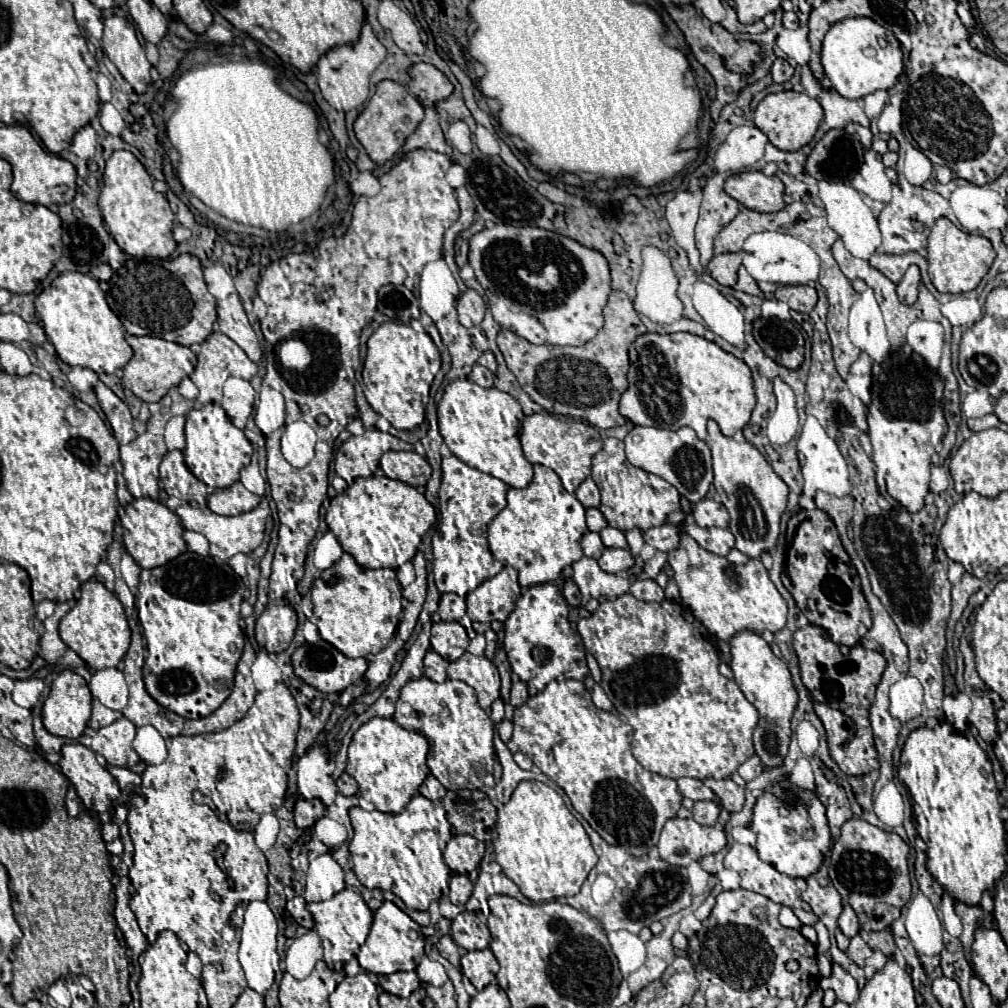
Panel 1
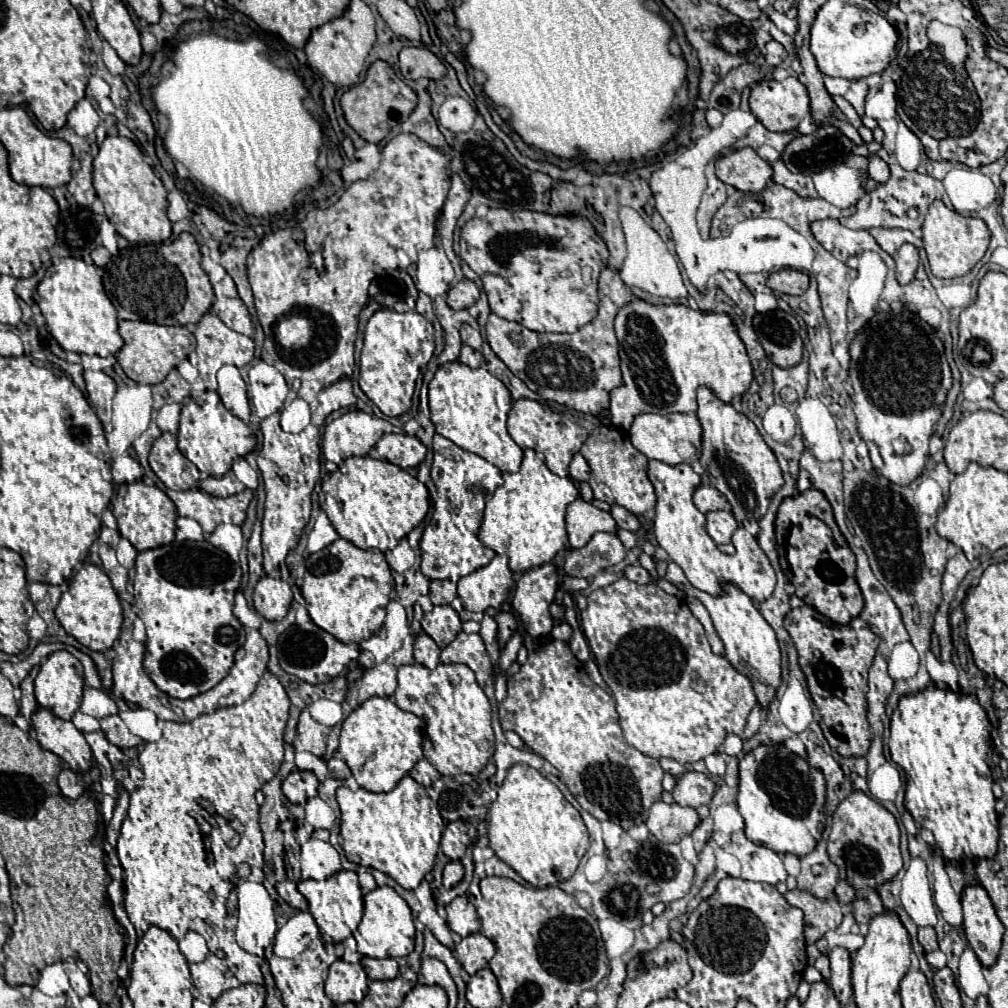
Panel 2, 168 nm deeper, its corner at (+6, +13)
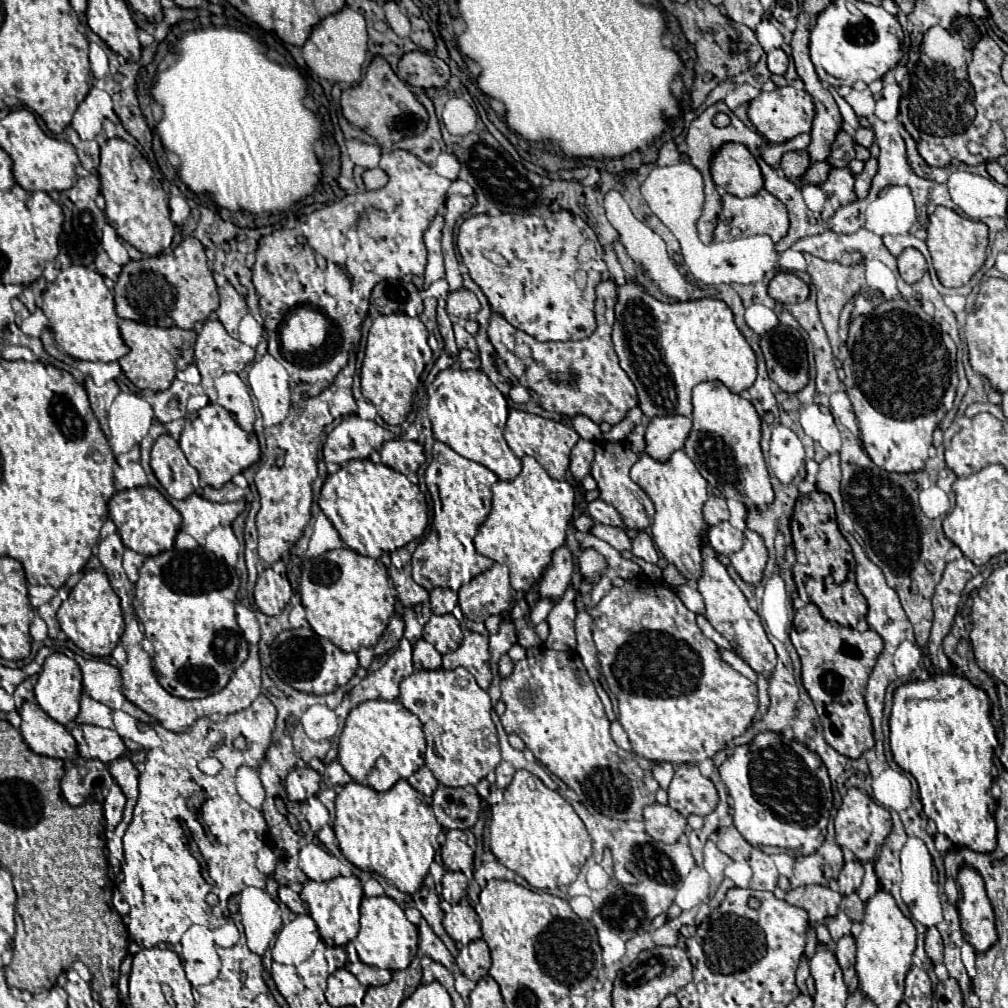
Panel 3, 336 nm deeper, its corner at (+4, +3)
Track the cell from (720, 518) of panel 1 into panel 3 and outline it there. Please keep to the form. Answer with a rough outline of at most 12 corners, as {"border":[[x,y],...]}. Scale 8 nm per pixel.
{"border":[[711,496],[703,506],[703,516],[709,526],[729,520],[727,502]]}

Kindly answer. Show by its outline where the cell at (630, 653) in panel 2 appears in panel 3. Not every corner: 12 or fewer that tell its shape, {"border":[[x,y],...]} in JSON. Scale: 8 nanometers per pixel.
{"border":[[665,582],[591,610],[635,754],[697,764],[757,686]]}

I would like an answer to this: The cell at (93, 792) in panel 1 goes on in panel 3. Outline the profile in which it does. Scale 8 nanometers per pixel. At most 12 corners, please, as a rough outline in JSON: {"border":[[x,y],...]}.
{"border":[[39,704],[19,708],[19,732],[35,754],[71,760],[77,744]]}

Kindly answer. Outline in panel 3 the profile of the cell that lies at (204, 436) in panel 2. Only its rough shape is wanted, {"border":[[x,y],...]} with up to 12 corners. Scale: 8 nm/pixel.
{"border":[[219,404],[187,414],[179,444],[221,488],[259,460],[257,436]]}

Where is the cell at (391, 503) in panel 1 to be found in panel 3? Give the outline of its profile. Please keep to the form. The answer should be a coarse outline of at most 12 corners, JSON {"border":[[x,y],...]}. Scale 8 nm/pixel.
{"border":[[349,460],[319,506],[351,550],[421,538],[427,504],[401,472]]}

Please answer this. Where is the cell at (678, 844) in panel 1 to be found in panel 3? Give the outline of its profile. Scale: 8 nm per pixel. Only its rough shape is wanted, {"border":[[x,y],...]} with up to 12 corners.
{"border":[[657,802],[643,808],[651,838],[677,842],[687,822],[677,810]]}

